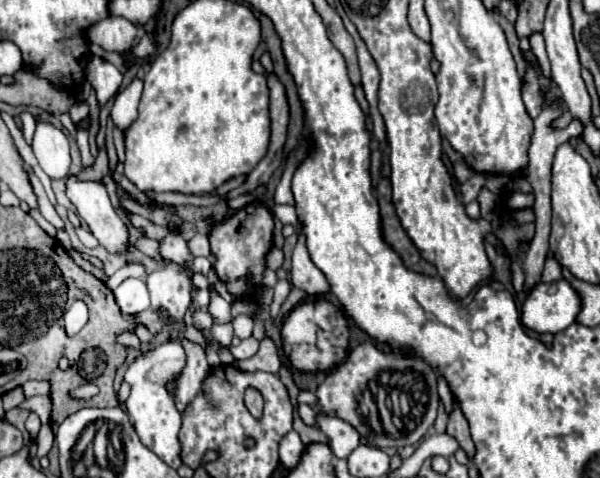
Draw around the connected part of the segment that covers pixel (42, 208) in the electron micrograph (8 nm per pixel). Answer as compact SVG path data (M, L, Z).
M27 167L27 172L29 172L29 179L31 180L31 185L38 199L38 209L43 215L43 217L50 222L55 228L64 228L64 223L60 216L57 214L53 204L49 201L44 188L40 180L34 174L32 168Z

